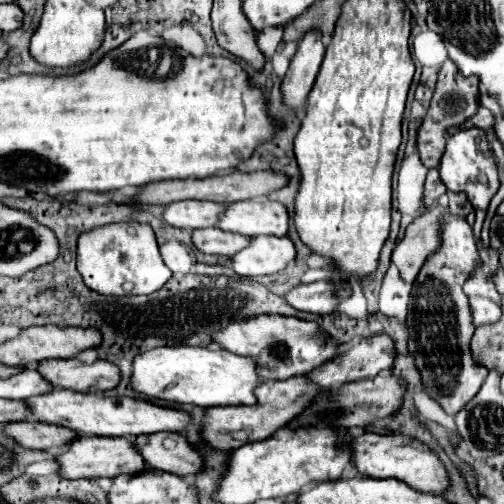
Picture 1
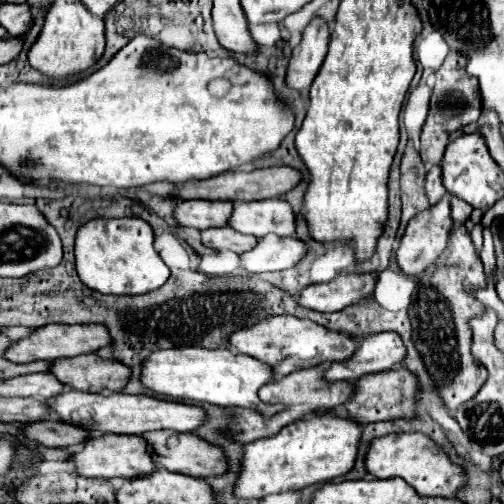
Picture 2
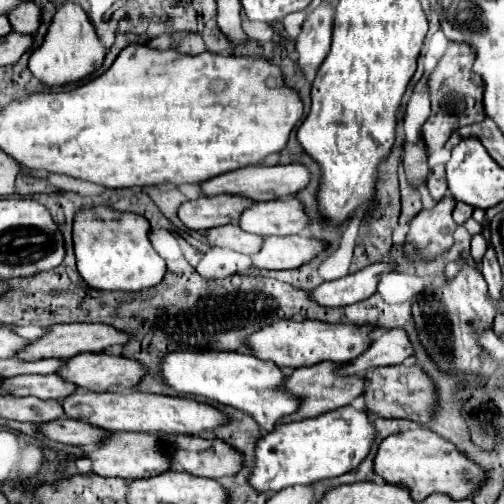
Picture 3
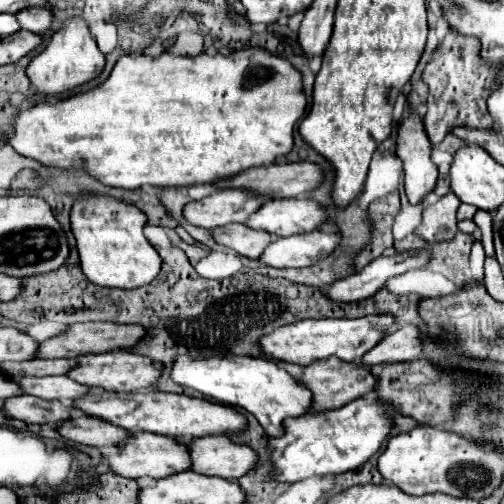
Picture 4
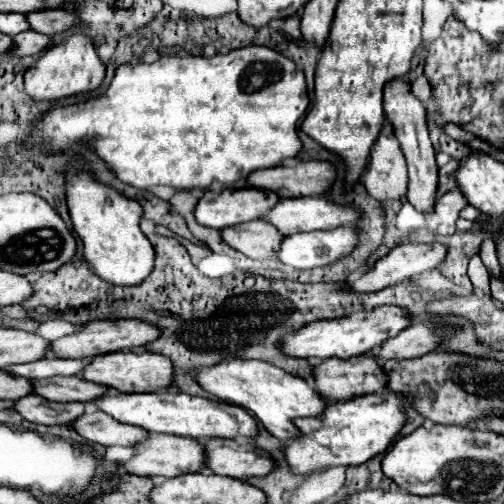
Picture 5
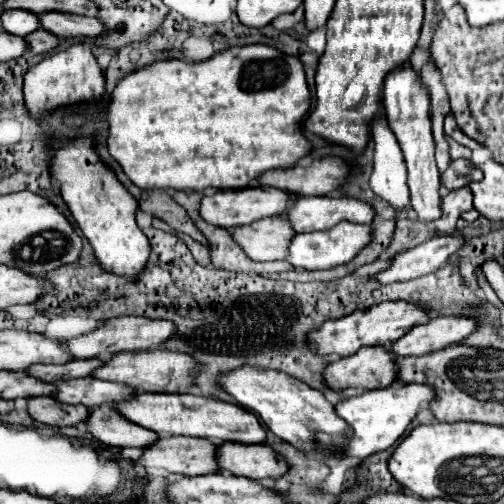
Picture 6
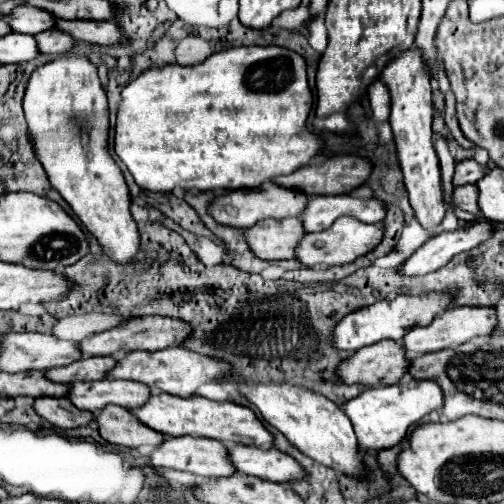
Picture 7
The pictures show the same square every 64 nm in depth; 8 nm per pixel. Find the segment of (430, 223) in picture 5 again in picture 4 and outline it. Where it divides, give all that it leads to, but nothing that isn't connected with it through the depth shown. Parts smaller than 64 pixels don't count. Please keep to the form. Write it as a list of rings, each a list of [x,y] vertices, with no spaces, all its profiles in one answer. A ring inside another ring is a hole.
[[[448,192],[434,206],[424,208],[422,224],[414,230],[414,234],[426,242],[452,240],[452,236],[458,232],[458,226],[456,226],[458,206],[460,206],[460,200],[452,192]]]

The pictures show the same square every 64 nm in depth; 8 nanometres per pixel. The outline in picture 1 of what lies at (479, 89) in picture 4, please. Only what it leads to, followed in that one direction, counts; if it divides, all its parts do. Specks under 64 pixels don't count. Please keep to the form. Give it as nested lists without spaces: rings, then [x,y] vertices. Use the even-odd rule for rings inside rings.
[[[446,60],[440,74],[438,74],[438,84],[434,90],[434,98],[430,104],[430,110],[426,118],[422,120],[416,136],[416,148],[420,154],[420,160],[426,168],[436,168],[440,164],[442,152],[444,152],[444,140],[446,140],[446,128],[454,124],[462,124],[476,112],[476,94],[478,94],[478,80],[476,76],[464,78],[458,68],[452,64],[452,60]]]

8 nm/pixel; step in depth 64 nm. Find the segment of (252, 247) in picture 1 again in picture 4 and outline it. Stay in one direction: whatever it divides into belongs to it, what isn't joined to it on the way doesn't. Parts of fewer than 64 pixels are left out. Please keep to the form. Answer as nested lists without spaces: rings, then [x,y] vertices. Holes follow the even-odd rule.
[[[314,230],[310,234],[276,238],[266,246],[258,260],[264,266],[272,268],[304,268],[328,258],[338,242],[338,234],[326,234],[320,230]]]

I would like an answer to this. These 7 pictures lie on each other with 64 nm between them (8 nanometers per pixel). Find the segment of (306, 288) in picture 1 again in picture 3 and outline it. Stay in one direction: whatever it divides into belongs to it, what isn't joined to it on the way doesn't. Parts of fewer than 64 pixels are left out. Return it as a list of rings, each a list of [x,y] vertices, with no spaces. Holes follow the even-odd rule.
[[[390,262],[370,264],[354,274],[342,276],[332,282],[324,282],[318,288],[310,290],[310,300],[324,308],[350,306],[360,300],[370,298],[376,292],[376,284],[384,272],[390,272],[394,266]]]

